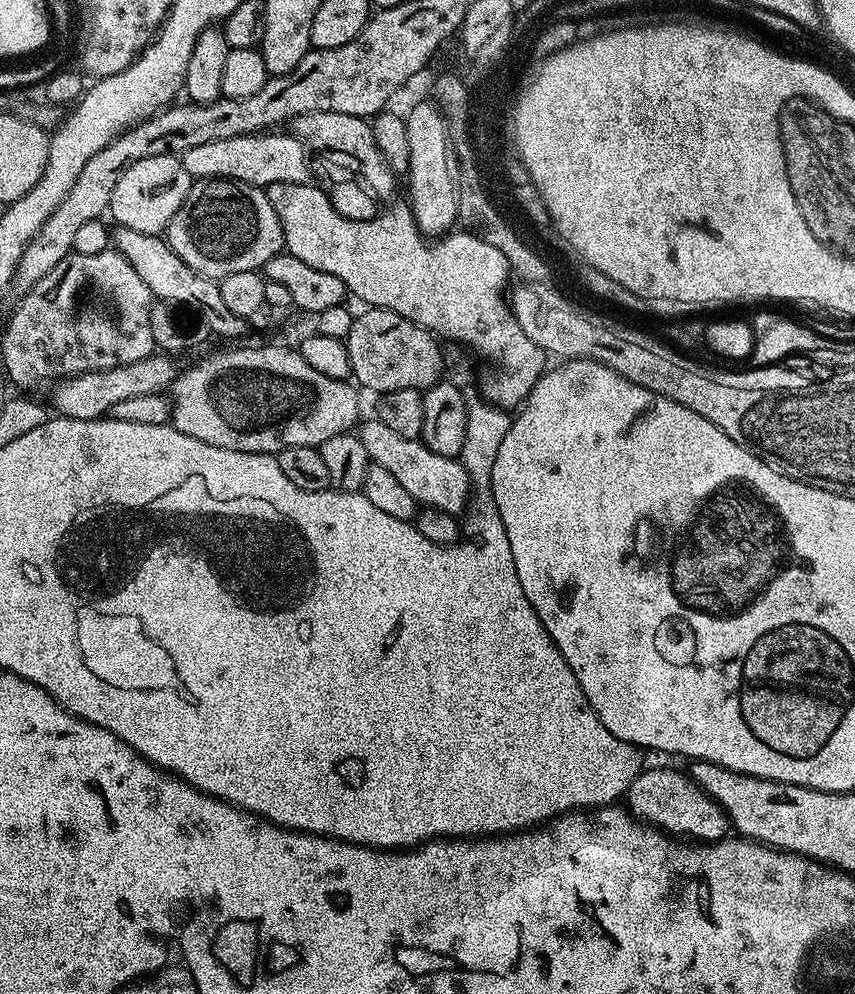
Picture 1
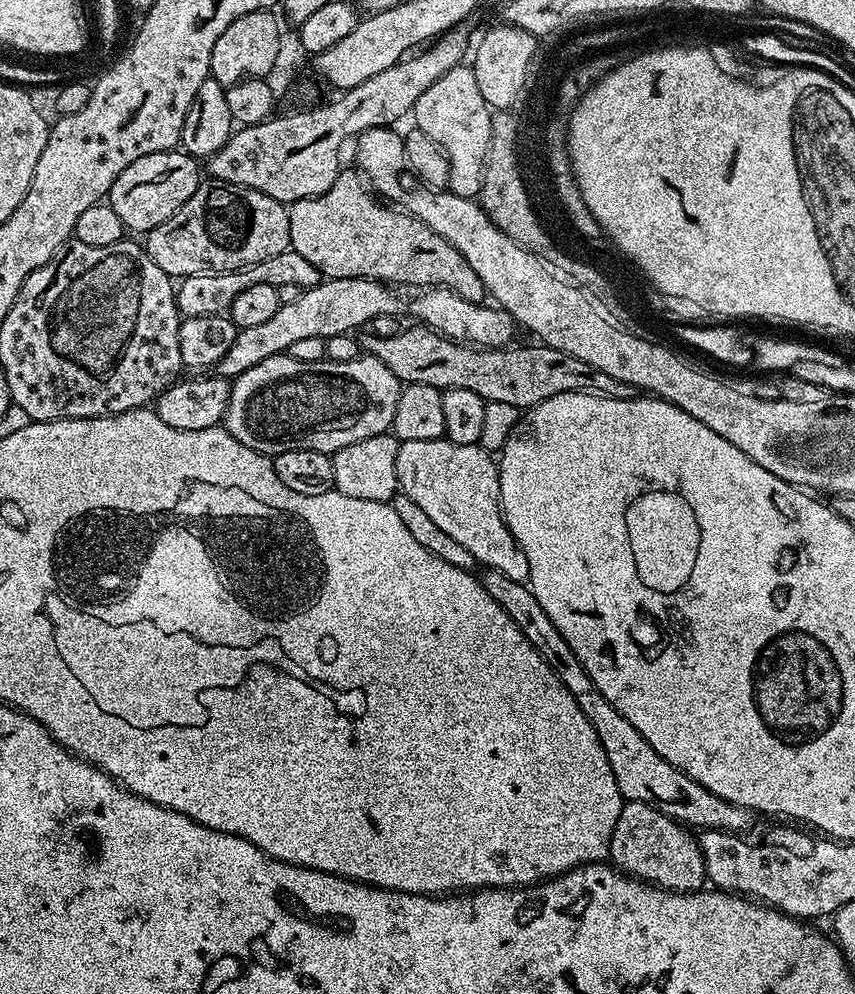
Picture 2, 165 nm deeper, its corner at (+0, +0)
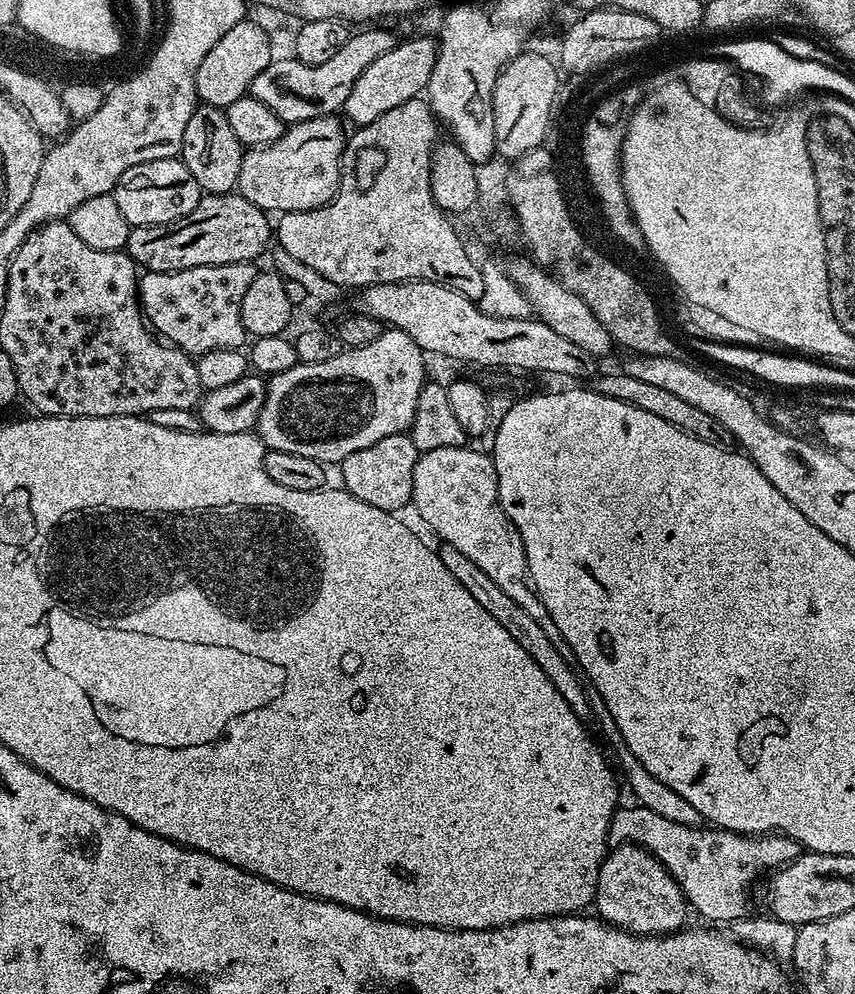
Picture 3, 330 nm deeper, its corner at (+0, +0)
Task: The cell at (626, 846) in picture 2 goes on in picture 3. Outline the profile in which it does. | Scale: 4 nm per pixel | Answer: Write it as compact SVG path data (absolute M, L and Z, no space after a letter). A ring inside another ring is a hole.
M622 844L613 847L600 863L594 912L605 924L634 936L671 936L685 927L690 905L679 884L655 857L635 844Z

